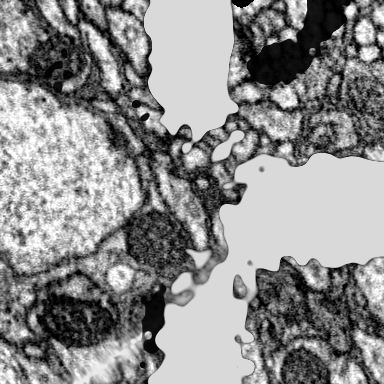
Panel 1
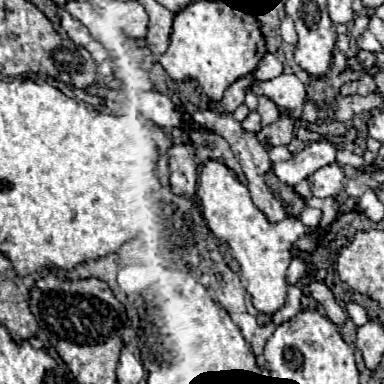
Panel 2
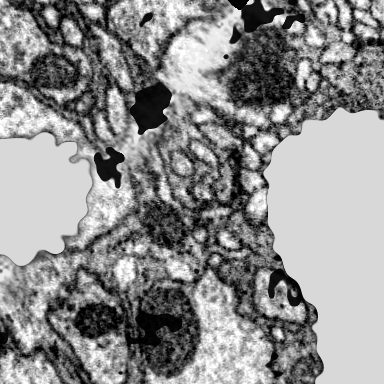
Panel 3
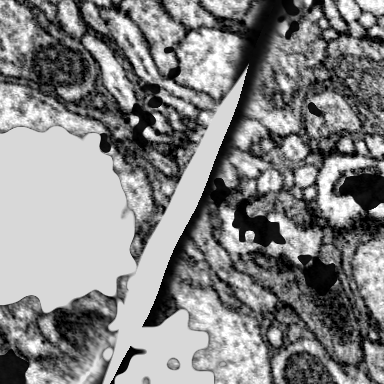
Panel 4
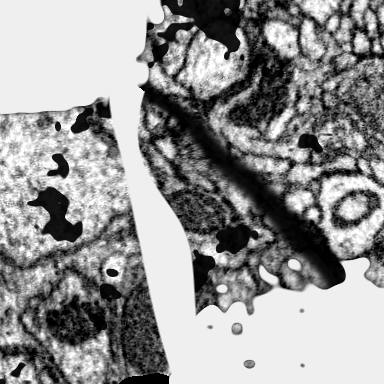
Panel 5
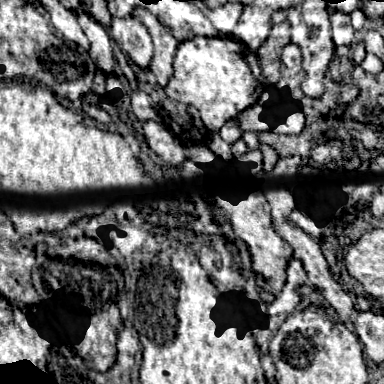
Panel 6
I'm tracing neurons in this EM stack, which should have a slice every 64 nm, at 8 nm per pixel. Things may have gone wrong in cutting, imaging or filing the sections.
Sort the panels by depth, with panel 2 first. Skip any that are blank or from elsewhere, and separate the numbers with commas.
2, 6, 1, 4, 5, 3

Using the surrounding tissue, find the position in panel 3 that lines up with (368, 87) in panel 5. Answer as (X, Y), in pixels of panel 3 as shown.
(371, 73)

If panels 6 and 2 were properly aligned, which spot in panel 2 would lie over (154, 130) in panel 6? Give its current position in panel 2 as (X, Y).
(149, 100)

